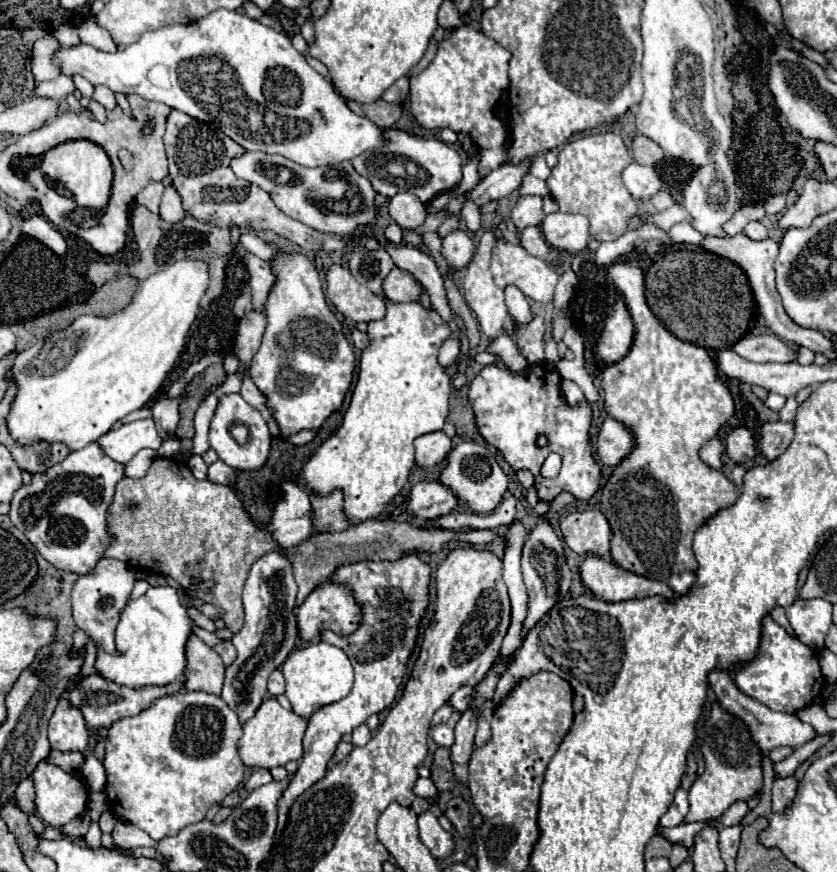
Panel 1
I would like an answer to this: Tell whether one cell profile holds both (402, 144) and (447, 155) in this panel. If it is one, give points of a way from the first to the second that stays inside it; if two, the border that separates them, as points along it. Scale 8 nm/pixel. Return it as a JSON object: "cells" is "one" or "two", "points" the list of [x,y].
{"cells":"one","points":[[424,153]]}

